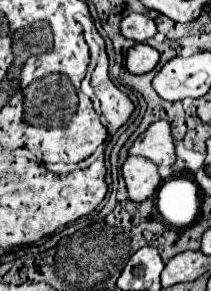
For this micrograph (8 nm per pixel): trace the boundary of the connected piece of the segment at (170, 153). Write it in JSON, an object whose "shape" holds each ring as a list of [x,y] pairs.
{"shape":[[[165,120],[153,122],[129,148],[129,156],[143,156],[157,166],[171,166],[175,162],[175,146],[171,128]]]}

